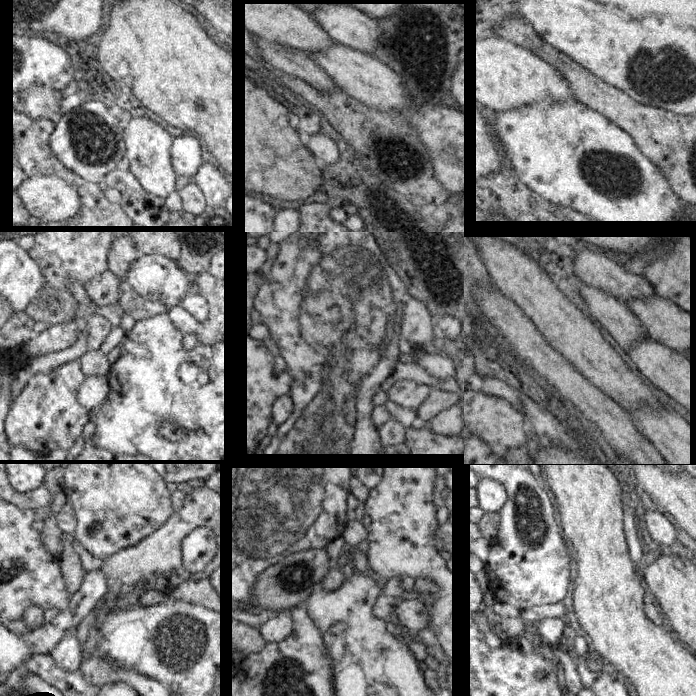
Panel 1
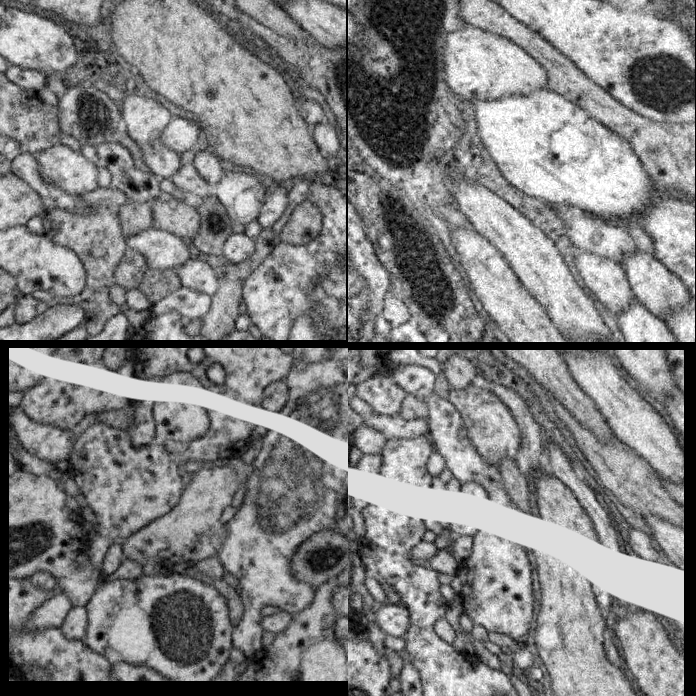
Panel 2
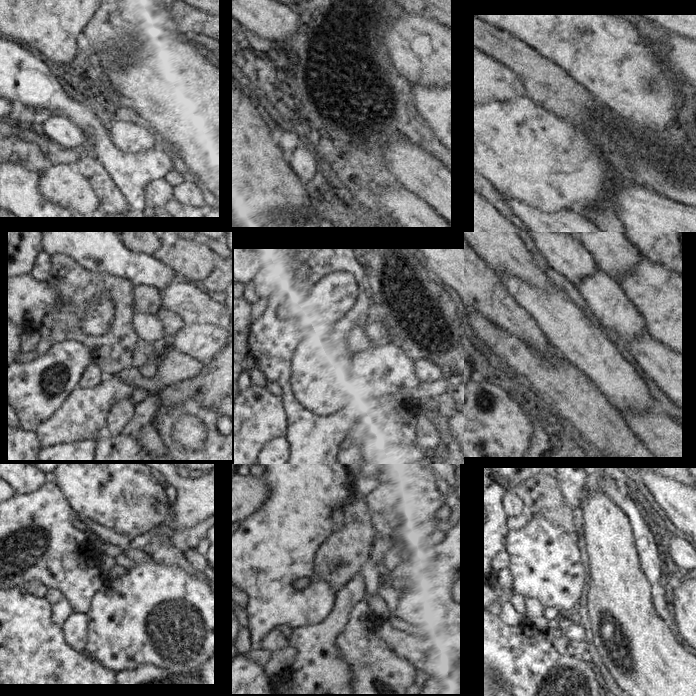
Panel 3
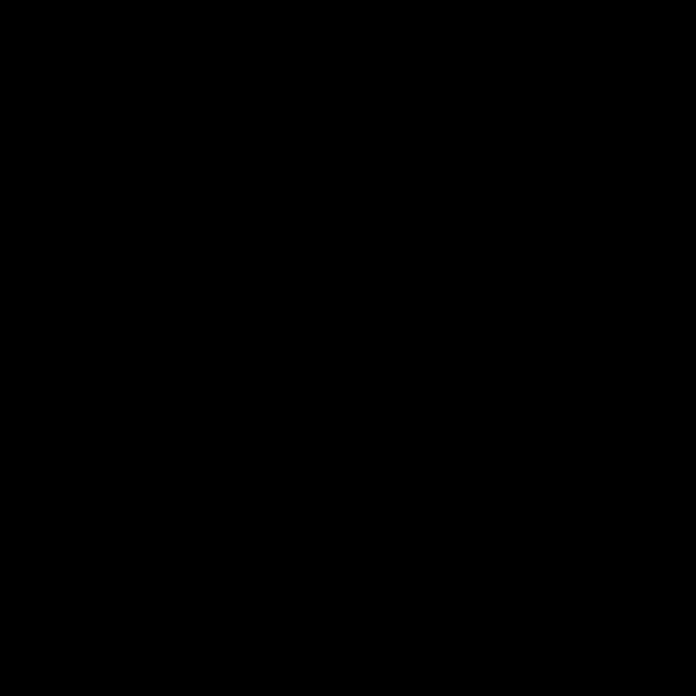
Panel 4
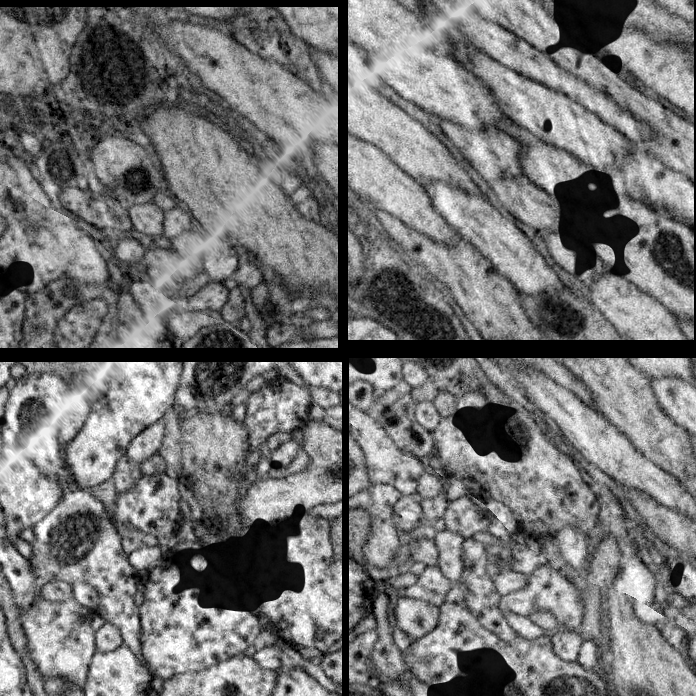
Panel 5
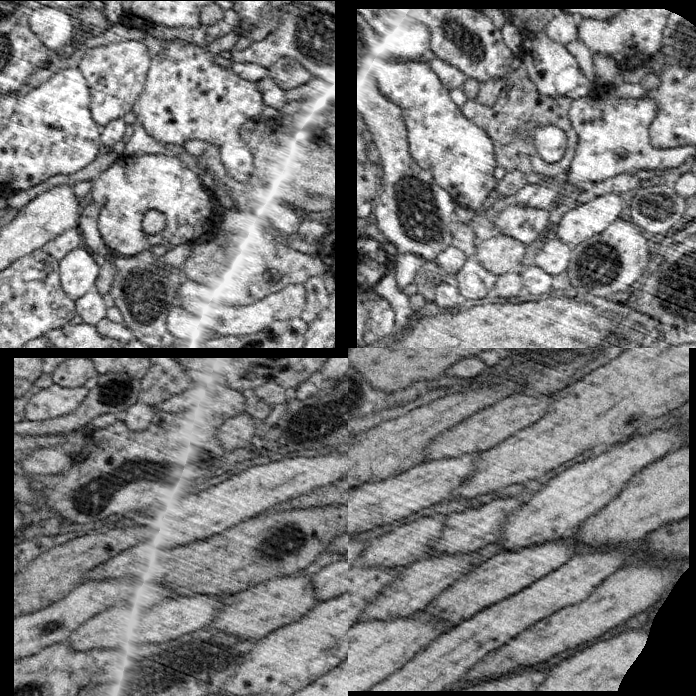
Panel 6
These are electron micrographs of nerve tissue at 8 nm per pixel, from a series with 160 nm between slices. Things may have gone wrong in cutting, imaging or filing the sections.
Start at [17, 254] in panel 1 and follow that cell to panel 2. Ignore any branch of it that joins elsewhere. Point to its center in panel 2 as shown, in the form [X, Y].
[37, 264]

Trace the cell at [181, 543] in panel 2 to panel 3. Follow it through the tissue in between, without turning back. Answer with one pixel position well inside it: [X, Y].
[198, 500]

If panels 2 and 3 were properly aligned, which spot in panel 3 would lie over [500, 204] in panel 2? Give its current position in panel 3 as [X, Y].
[498, 220]

